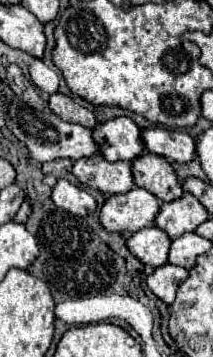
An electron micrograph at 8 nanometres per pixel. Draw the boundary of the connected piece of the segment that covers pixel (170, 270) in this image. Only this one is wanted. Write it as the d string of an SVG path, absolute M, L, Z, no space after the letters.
M165 263L163 267L157 267L151 275L147 275L147 287L151 289L153 295L171 305L171 301L175 301L175 289L185 279L187 279L187 269Z

